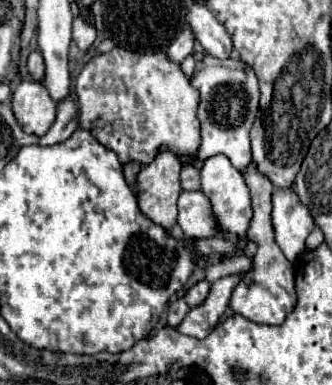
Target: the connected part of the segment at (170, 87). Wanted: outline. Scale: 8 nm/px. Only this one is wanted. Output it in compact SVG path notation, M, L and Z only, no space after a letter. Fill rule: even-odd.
M114 47L108 53L96 55L88 61L76 79L76 97L80 105L80 127L90 131L104 147L110 147L122 163L138 161L148 165L162 149L170 149L178 155L194 155L200 145L200 123L196 109L200 103L198 89L192 87L184 75L180 63L166 59L166 53L134 53L122 47Z

